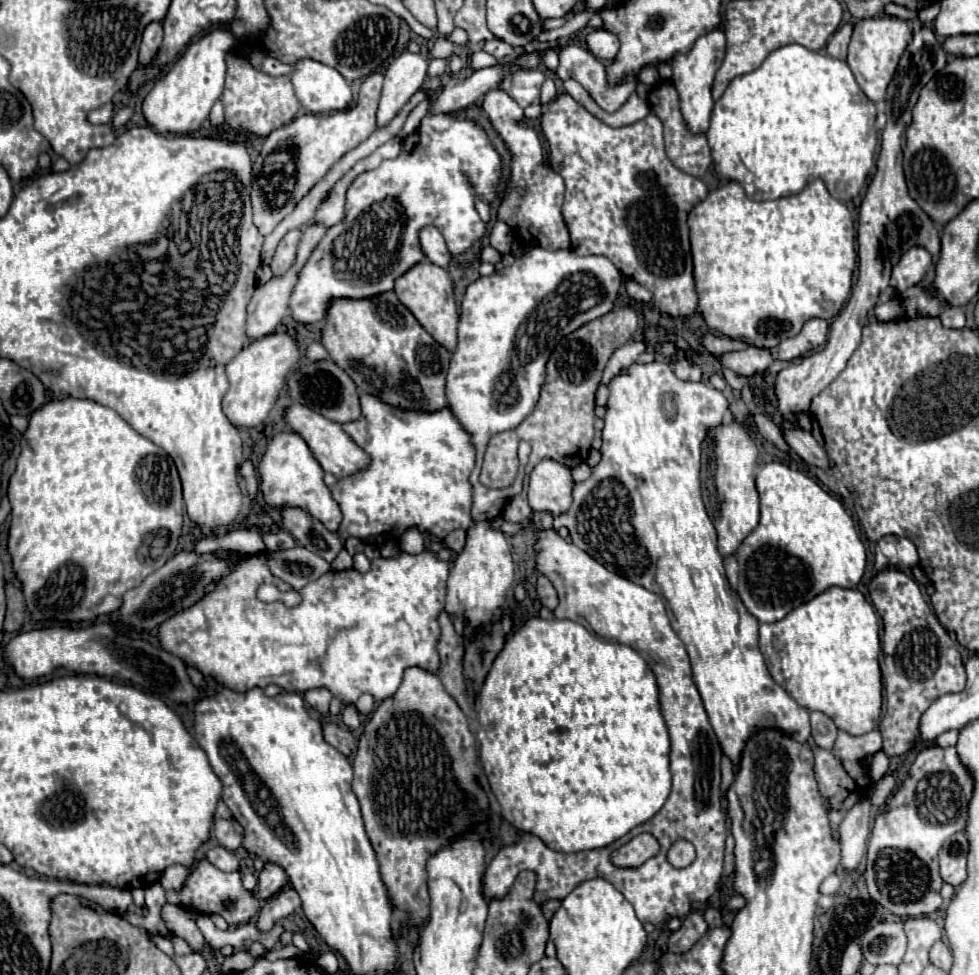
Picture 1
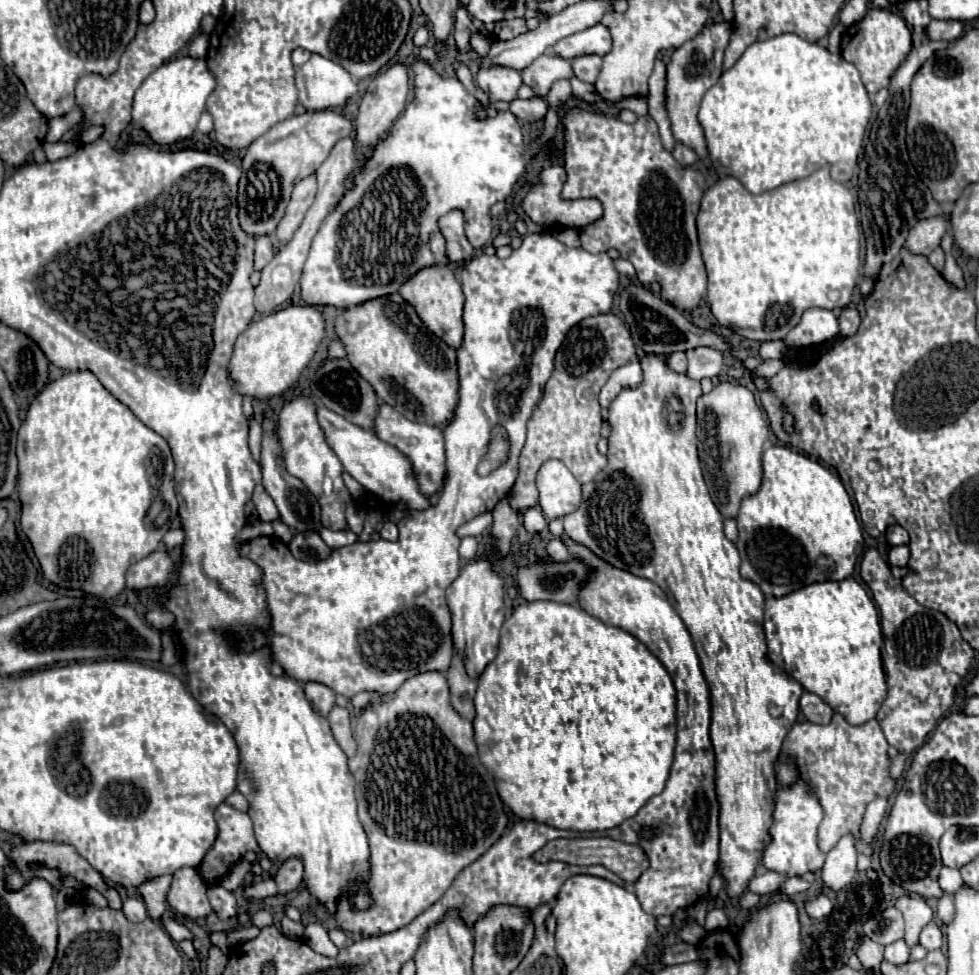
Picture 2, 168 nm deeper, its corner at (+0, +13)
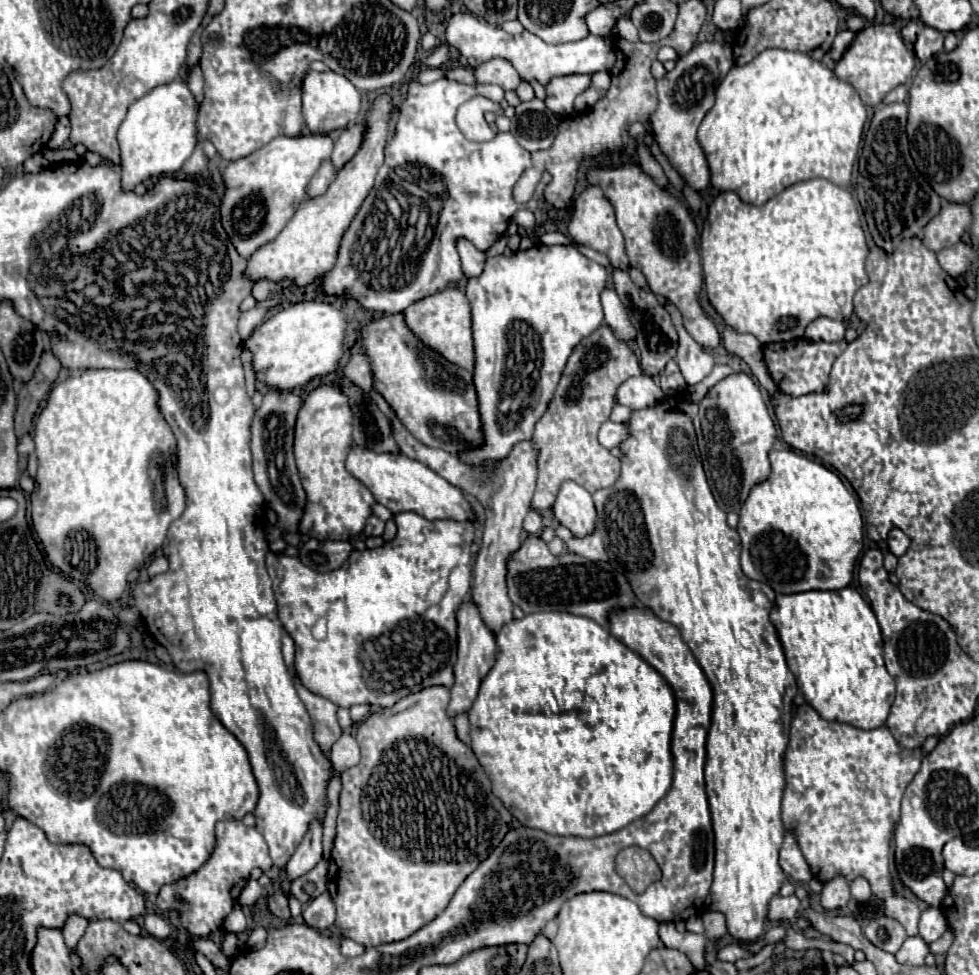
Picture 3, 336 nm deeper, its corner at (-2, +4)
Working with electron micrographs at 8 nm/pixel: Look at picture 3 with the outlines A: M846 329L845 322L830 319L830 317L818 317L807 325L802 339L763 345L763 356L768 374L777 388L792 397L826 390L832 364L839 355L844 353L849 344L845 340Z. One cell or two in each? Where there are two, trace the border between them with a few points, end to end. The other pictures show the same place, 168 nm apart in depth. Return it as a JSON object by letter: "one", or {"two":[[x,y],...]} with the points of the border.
{"A":{"two":[[802,338],[815,341],[844,339]]}}

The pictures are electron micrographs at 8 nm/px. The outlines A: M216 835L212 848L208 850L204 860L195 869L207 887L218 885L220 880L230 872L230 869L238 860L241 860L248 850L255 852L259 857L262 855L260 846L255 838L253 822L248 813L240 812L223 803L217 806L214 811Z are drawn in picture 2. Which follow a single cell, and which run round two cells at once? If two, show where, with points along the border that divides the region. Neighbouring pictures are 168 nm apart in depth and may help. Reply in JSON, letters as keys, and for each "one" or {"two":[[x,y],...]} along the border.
{"A":"one"}

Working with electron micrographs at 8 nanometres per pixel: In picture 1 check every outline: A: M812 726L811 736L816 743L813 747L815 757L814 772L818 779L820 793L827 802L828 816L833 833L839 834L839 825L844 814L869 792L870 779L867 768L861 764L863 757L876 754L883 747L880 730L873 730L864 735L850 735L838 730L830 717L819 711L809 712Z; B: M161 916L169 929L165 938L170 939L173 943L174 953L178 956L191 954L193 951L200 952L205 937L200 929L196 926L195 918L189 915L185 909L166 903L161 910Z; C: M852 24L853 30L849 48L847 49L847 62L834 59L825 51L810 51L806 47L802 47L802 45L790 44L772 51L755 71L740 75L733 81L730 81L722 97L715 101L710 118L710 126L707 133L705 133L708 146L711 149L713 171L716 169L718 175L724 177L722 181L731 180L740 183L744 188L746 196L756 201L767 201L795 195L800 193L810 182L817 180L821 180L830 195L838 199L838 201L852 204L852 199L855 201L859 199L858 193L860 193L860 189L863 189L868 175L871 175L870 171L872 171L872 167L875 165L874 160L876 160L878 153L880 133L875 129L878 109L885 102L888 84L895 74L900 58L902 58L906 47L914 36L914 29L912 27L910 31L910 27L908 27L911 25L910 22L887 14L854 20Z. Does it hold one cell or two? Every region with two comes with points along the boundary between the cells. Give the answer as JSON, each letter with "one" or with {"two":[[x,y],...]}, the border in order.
{"A":{"two":[[839,730],[836,733],[834,744],[830,750],[816,746]]},"B":{"two":[[169,932],[182,937],[193,950]]},"C":{"two":[[847,62],[846,64],[859,88],[878,106]]}}

